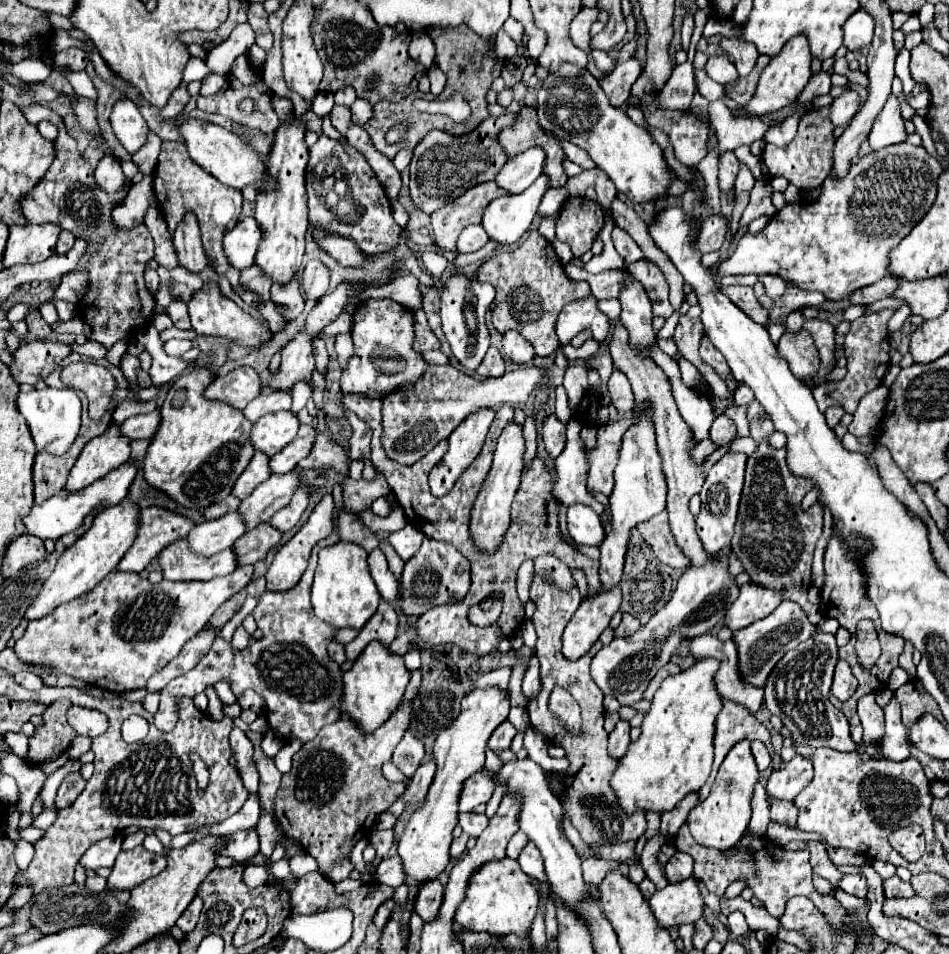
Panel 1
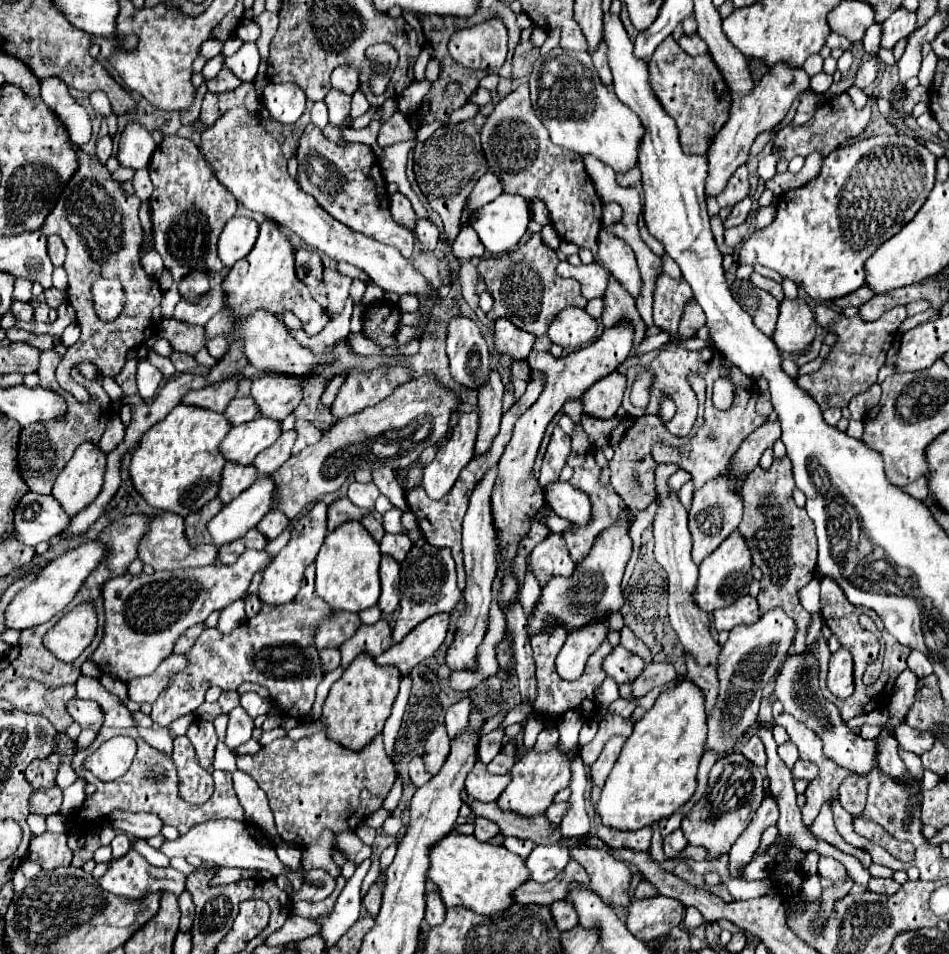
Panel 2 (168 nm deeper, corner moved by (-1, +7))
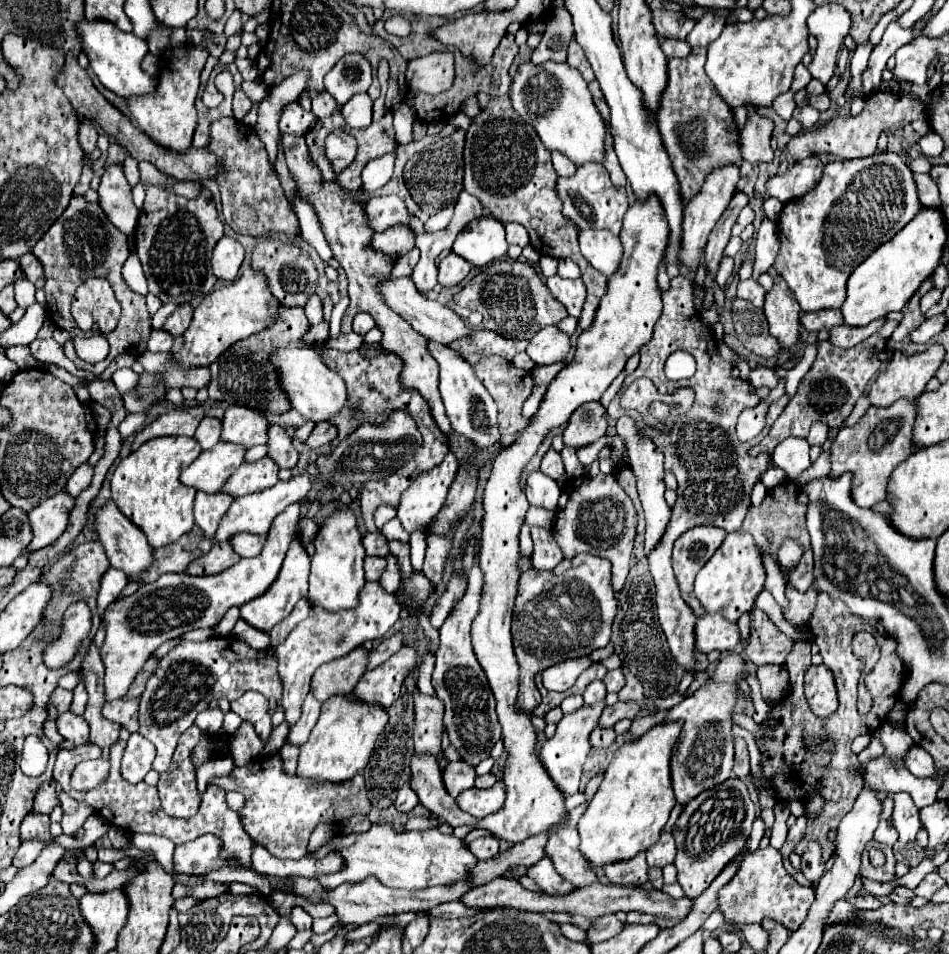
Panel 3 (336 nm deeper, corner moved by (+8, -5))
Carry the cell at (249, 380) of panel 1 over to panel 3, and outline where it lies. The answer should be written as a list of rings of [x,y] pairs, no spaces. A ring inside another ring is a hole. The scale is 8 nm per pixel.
[[[202,404],[190,406],[190,408],[174,408],[162,416],[158,416],[152,424],[148,424],[144,430],[140,430],[134,438],[132,450],[136,450],[142,442],[156,438],[156,436],[192,436],[198,428],[198,422],[204,418]]]

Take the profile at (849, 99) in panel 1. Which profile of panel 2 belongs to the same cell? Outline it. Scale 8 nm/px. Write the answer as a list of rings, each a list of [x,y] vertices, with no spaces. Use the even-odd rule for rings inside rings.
[[[865,58],[857,70],[857,80],[855,80],[855,86],[857,88],[865,88],[869,84],[873,84],[873,80],[877,78],[879,74],[879,62],[875,58]]]

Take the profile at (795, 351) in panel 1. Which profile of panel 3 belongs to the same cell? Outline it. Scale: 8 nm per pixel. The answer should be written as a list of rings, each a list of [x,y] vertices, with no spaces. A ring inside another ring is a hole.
[[[778,278],[774,288],[766,294],[764,314],[770,324],[770,334],[780,342],[782,348],[792,348],[800,342],[800,306],[792,290]]]

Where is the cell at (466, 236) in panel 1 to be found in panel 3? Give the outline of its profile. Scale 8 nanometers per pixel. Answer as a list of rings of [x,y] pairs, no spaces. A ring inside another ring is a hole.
[[[450,252],[440,264],[438,264],[438,282],[446,288],[460,284],[468,274],[470,274],[472,266],[464,260],[458,258],[458,254]]]

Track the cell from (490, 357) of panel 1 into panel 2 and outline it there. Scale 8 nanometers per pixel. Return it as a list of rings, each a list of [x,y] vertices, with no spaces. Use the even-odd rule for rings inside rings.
[[[493,368],[489,374],[487,386],[481,388],[479,400],[477,400],[477,414],[479,414],[479,430],[475,440],[475,454],[485,454],[495,436],[499,434],[499,422],[503,416],[503,384],[499,370]]]

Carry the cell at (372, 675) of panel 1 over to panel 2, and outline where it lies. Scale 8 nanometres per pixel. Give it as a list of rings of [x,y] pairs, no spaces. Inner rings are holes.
[[[355,658],[355,662],[351,662],[351,666],[343,672],[343,676],[331,686],[323,706],[321,720],[315,723],[300,723],[299,726],[287,731],[287,736],[297,741],[323,730],[329,740],[359,752],[375,736],[381,734],[383,724],[391,716],[393,702],[399,694],[399,682],[401,674],[399,670],[395,670],[395,666],[375,666],[373,658]]]

